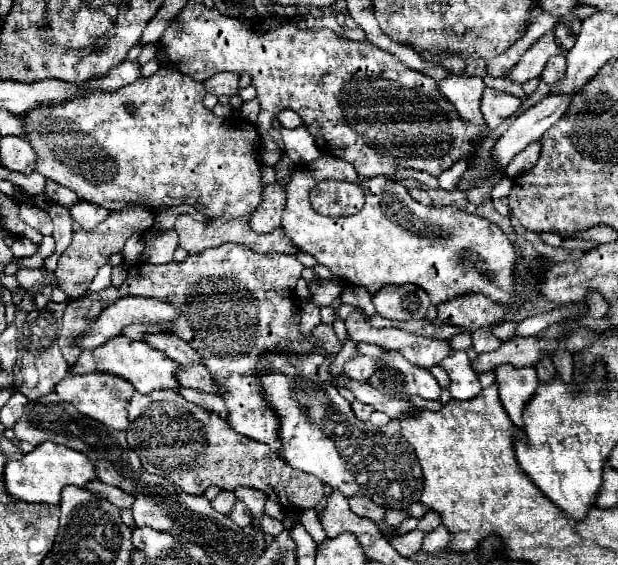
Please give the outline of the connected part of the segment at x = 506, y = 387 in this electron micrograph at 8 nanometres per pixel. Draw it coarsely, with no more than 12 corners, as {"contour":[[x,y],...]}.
{"contour":[[501,364],[493,370],[499,398],[521,428],[521,404],[539,380],[533,366]]}

